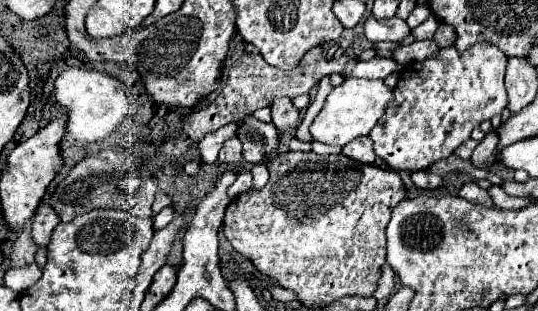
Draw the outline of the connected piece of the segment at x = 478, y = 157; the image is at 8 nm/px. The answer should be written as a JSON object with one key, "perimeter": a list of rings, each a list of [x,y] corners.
{"perimeter":[[[494,130],[488,132],[474,150],[471,156],[472,163],[479,168],[485,168],[485,170],[489,171],[495,163],[495,149],[498,141],[499,138]]]}

